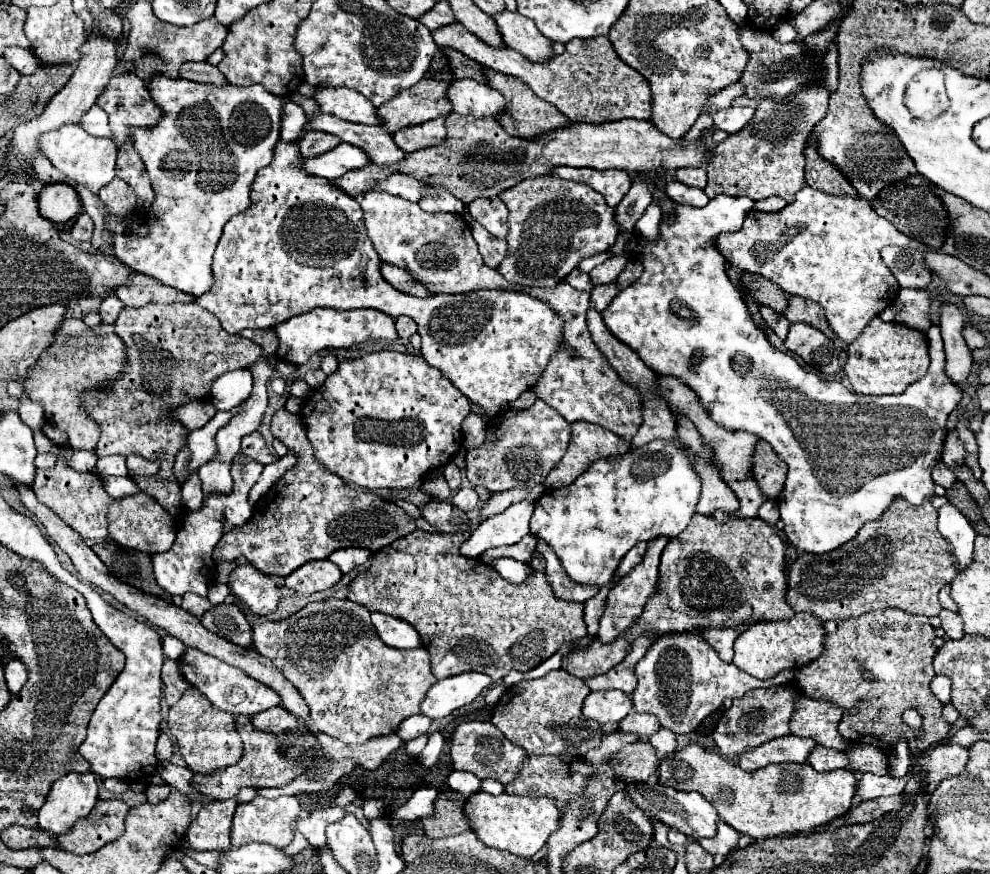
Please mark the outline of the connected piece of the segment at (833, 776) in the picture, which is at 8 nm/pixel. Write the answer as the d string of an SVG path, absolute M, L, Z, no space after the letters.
M690 744L660 760L658 784L682 792L700 792L718 810L722 822L754 840L802 834L828 824L850 810L856 792L856 778L844 768L816 772L810 764L772 764L748 772L730 760L722 760L722 756L700 744Z

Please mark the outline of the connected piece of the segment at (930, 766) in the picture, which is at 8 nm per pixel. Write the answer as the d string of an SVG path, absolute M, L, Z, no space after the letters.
M943 744L943 746L934 748L926 756L924 752L920 752L918 756L912 758L912 766L916 762L922 764L922 768L926 770L922 778L928 782L928 790L932 790L932 786L938 786L942 778L962 774L968 762L968 748L962 748L958 744Z

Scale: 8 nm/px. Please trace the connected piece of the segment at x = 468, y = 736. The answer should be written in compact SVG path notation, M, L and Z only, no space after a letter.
M472 720L472 722L460 724L454 730L452 746L450 746L450 758L452 758L454 770L472 772L480 780L492 778L492 780L498 780L502 784L508 784L514 778L514 774L518 772L518 766L524 762L522 758L526 758L526 752L520 746L506 740L504 734L496 726L492 726L490 722Z

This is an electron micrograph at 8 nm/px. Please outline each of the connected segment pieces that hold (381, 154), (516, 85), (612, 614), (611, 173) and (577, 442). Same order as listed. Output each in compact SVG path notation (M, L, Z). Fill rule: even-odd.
M318 112L310 118L308 128L334 134L346 144L366 150L366 156L370 156L370 160L376 164L398 164L398 162L402 162L402 158L406 158L406 152L398 150L392 136L380 126L350 124L332 114Z
M482 68L482 74L486 76L488 86L498 90L506 100L506 110L496 120L500 122L500 126L508 134L522 136L522 138L532 138L532 136L538 136L538 134L544 134L544 132L550 132L550 130L556 130L556 128L562 128L562 126L570 124L570 120L566 116L562 116L560 110L550 106L546 100L538 98L520 78L514 78L514 76L502 74L502 72L494 72L490 68Z
M656 536L656 538L652 538L648 542L648 550L644 554L644 560L610 590L608 600L606 600L606 610L604 610L602 618L600 618L600 630L598 630L598 640L602 640L602 644L614 642L622 632L630 630L636 624L636 620L642 616L646 600L654 594L656 582L658 582L658 576L652 574L652 568L658 568L660 554L662 554L662 550L664 550L664 546L668 542L670 542L670 536Z
M554 168L550 172L552 176L564 178L564 180L574 180L574 182L584 182L588 186L592 186L594 190L598 190L600 194L604 194L606 204L616 210L616 206L622 202L622 198L626 196L626 192L632 186L632 178L626 170L596 170L596 168Z
M576 422L572 424L572 440L568 444L566 454L550 470L546 476L544 486L546 488L562 488L574 482L592 462L612 456L612 454L626 454L630 450L630 442L622 440L616 434L610 434L608 430L596 426L596 424L586 424L586 422Z

